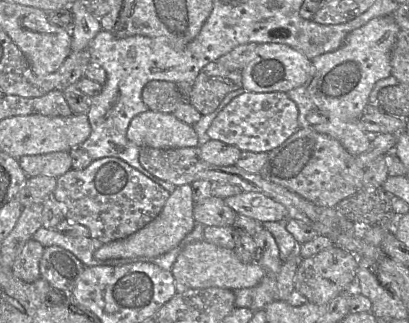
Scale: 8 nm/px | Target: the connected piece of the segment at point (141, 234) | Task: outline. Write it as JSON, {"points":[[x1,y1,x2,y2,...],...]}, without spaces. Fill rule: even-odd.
{"points":[[191,185,177,186,170,193,162,211,146,226,130,236,102,245,94,253,98,260,119,258,156,258,183,245,185,238,194,230,196,222,193,215,194,198]]}

